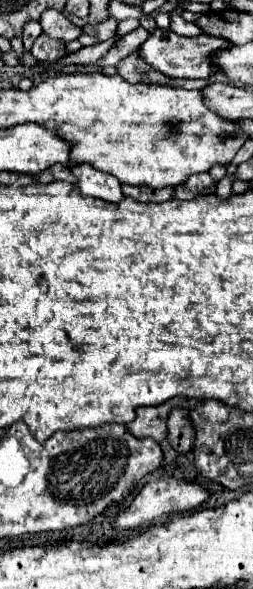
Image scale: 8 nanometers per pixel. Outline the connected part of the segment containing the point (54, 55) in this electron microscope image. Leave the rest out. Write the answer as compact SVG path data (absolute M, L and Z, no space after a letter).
M42 34L36 38L36 42L32 46L32 54L42 62L56 62L56 60L68 56L70 52L66 50L66 44L62 40L52 40L46 34Z

